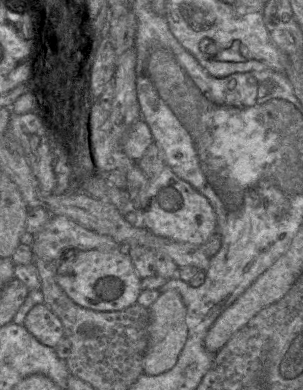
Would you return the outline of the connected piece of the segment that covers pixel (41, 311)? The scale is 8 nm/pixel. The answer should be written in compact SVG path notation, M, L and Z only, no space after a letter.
M44 303L35 305L23 326L43 345L55 348L64 337L64 328L56 314Z

